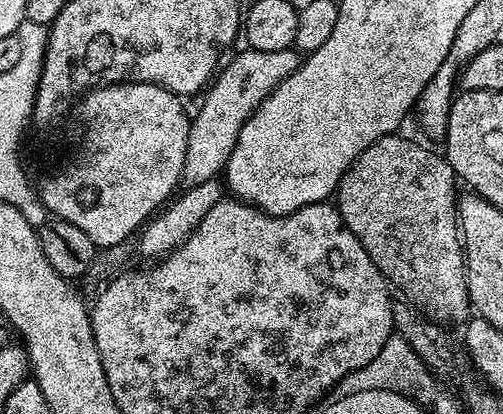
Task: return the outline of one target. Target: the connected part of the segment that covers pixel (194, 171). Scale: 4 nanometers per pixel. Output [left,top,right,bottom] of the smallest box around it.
[182,48,300,187]

